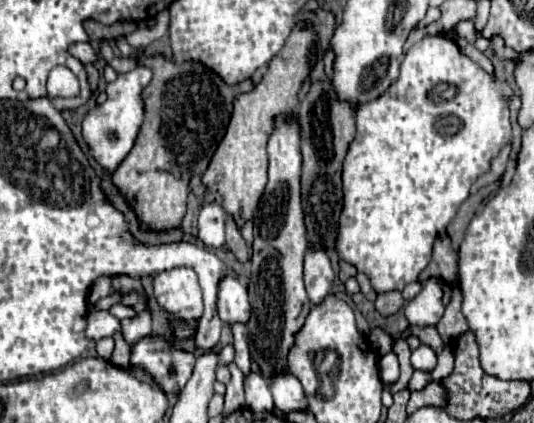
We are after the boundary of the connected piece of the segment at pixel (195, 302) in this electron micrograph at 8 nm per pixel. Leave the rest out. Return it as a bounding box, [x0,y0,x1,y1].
[154,268,204,322]

